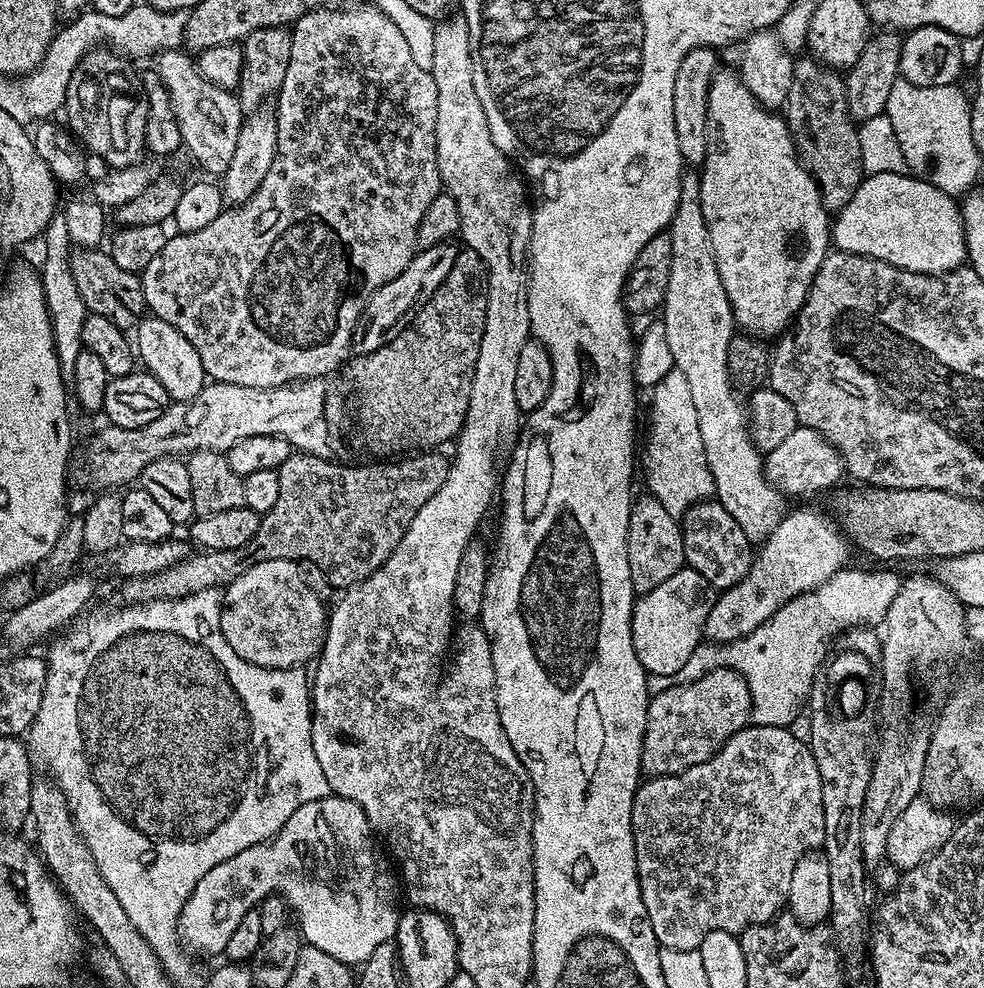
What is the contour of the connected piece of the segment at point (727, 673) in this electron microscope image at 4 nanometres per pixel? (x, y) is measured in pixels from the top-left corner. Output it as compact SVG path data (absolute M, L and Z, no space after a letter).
M716 668L688 684L673 683L672 687L655 693L648 701L640 767L649 777L653 777L673 776L690 766L698 766L698 762L709 760L734 733L749 727L751 714L750 690L733 668Z

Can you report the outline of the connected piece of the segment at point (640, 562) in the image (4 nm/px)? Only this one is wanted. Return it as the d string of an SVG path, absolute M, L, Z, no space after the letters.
M651 494L637 495L632 502L632 509L630 510L630 526L628 527L628 561L630 562L630 582L632 583L632 591L636 594L643 594L654 590L654 586L661 585L666 582L666 578L671 578L673 574L678 574L678 570L685 567L684 563L684 543L682 542L682 524L677 517L670 514L670 510L666 510L666 506L662 506L662 502L658 502L658 498Z

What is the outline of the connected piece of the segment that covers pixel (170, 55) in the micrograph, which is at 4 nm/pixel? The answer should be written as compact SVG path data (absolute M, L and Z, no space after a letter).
M172 48L169 52L159 53L155 57L156 72L159 83L164 85L168 97L172 103L174 114L178 118L178 130L182 134L182 145L213 177L223 177L224 171L230 166L230 160L234 158L234 150L238 146L238 134L244 124L245 113L240 110L240 101L227 88L219 88L210 83L201 74L197 61L187 51L180 48Z

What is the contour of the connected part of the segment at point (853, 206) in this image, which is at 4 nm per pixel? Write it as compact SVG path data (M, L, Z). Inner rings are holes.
M874 173L865 175L854 198L846 202L843 210L835 213L834 223L830 228L830 240L841 252L869 256L910 270L918 274L941 276L944 272L953 272L967 261L968 247L964 237L964 218L960 215L960 204L950 194L930 186L930 182L918 179L917 176L902 173Z

